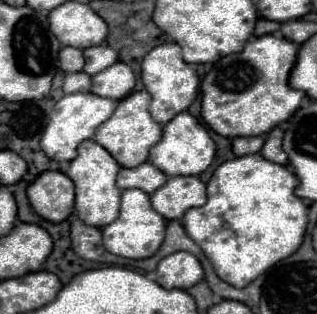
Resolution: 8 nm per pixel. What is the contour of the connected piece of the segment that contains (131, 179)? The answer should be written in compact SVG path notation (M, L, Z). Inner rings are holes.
M145 161L139 167L133 167L133 169L121 169L117 175L117 187L119 189L135 187L135 189L141 189L145 193L153 193L155 189L165 185L165 181L167 181L165 173L161 173L149 161Z

